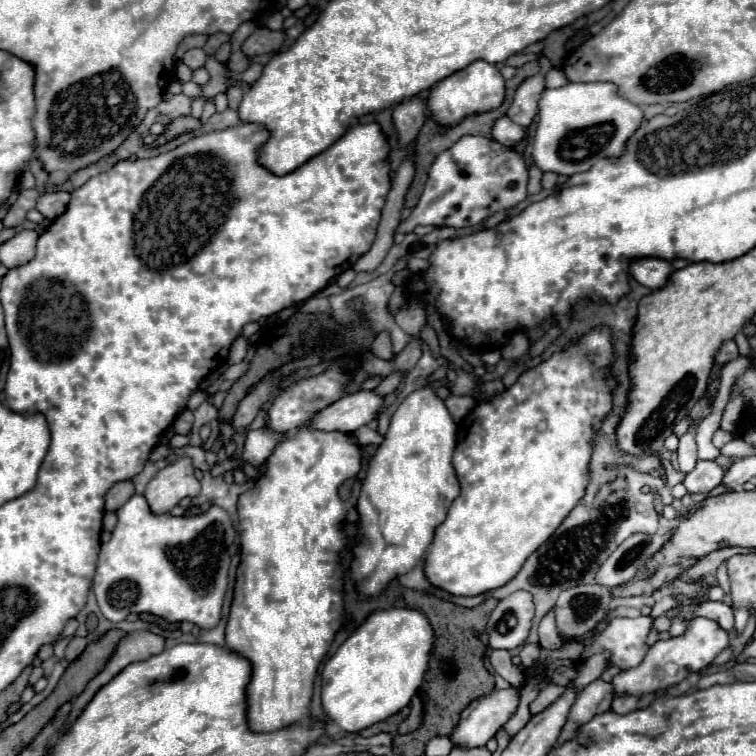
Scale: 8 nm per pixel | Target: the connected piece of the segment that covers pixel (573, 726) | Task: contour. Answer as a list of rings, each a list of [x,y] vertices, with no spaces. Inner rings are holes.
[[[597,678],[589,686],[585,686],[579,692],[579,696],[577,696],[573,708],[571,708],[569,720],[567,720],[567,724],[565,724],[565,728],[559,736],[559,742],[569,740],[577,732],[577,728],[583,722],[589,722],[595,714],[601,714],[601,712],[609,710],[611,702],[613,702],[613,696],[615,696],[613,694],[613,684],[605,682],[601,678]]]

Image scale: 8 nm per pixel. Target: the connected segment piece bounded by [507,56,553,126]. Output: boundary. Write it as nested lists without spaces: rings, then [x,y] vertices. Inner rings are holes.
[[[541,56],[541,72],[527,78],[515,92],[515,98],[507,110],[507,116],[517,122],[519,126],[529,126],[537,114],[537,102],[541,92],[545,90],[545,72],[549,72],[553,66],[549,62],[549,58]]]

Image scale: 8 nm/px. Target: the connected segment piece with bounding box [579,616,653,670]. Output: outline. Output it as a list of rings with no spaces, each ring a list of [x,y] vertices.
[[[639,616],[639,618],[615,618],[609,622],[605,632],[593,636],[591,632],[583,636],[579,642],[587,646],[583,652],[583,660],[589,658],[595,652],[609,650],[613,654],[611,664],[617,664],[619,668],[627,670],[639,664],[647,652],[645,638],[653,626],[651,616]]]

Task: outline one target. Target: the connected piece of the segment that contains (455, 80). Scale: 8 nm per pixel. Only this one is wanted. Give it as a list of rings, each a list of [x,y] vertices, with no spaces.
[[[475,60],[465,70],[459,70],[433,86],[433,90],[427,98],[427,112],[437,122],[441,122],[445,126],[453,126],[459,120],[463,120],[465,116],[497,108],[503,102],[503,98],[505,98],[505,80],[503,80],[501,72],[485,60]]]

